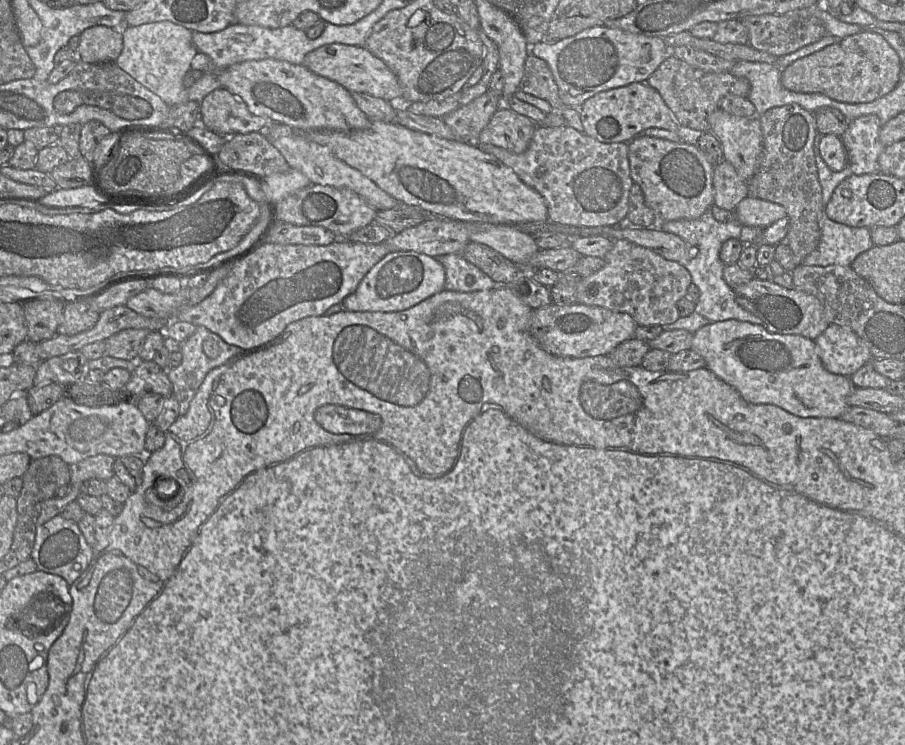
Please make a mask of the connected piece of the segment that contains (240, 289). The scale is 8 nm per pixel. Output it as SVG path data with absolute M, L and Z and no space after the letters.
M338 239L325 246L268 242L243 260L231 265L227 276L208 297L197 305L188 306L190 288L183 285L178 292L173 294L164 294L149 286L141 293L131 297L125 306L138 314L153 319L181 320L195 326L205 326L228 344L238 346L242 350L250 350L275 339L289 324L309 316L322 316L332 305L342 303L349 294L357 289L368 271L389 252L391 249L387 242L365 244Z

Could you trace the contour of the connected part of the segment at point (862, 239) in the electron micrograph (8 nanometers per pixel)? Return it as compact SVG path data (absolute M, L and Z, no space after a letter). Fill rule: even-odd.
M822 211L819 216L820 241L801 265L850 266L853 260L872 246L870 229L849 227L830 220Z

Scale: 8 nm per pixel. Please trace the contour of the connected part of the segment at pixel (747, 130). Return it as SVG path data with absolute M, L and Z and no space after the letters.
M717 108L707 118L707 132L711 132L721 143L723 159L729 162L745 181L753 176L762 151L762 131L758 117L735 116Z

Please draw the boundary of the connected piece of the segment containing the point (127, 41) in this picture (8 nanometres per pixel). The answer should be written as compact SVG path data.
M160 21L128 27L122 36L123 50L115 61L119 68L170 107L189 100L183 79L191 70L191 62L198 53L192 31L170 21Z

